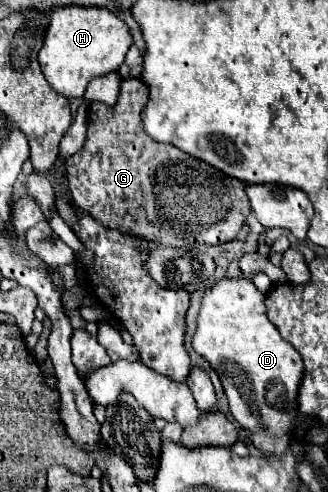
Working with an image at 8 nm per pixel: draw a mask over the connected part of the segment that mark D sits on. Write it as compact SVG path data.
M221 278L211 288L205 290L201 300L201 310L197 316L197 330L193 334L193 350L203 356L211 368L219 374L225 396L229 400L229 410L233 418L253 432L253 444L265 454L279 454L289 444L295 420L297 420L297 388L303 376L303 360L295 348L281 338L277 328L269 322L265 304L265 294L259 292L251 280L245 278Z

